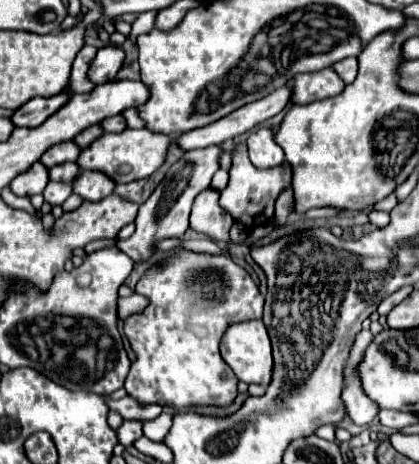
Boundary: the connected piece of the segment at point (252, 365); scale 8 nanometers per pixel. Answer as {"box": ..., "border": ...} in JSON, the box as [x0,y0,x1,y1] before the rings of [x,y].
{"box":[220,319,272,383],"border":[[[260,319],[230,325],[220,341],[220,353],[244,383],[270,383],[272,347]]]}

